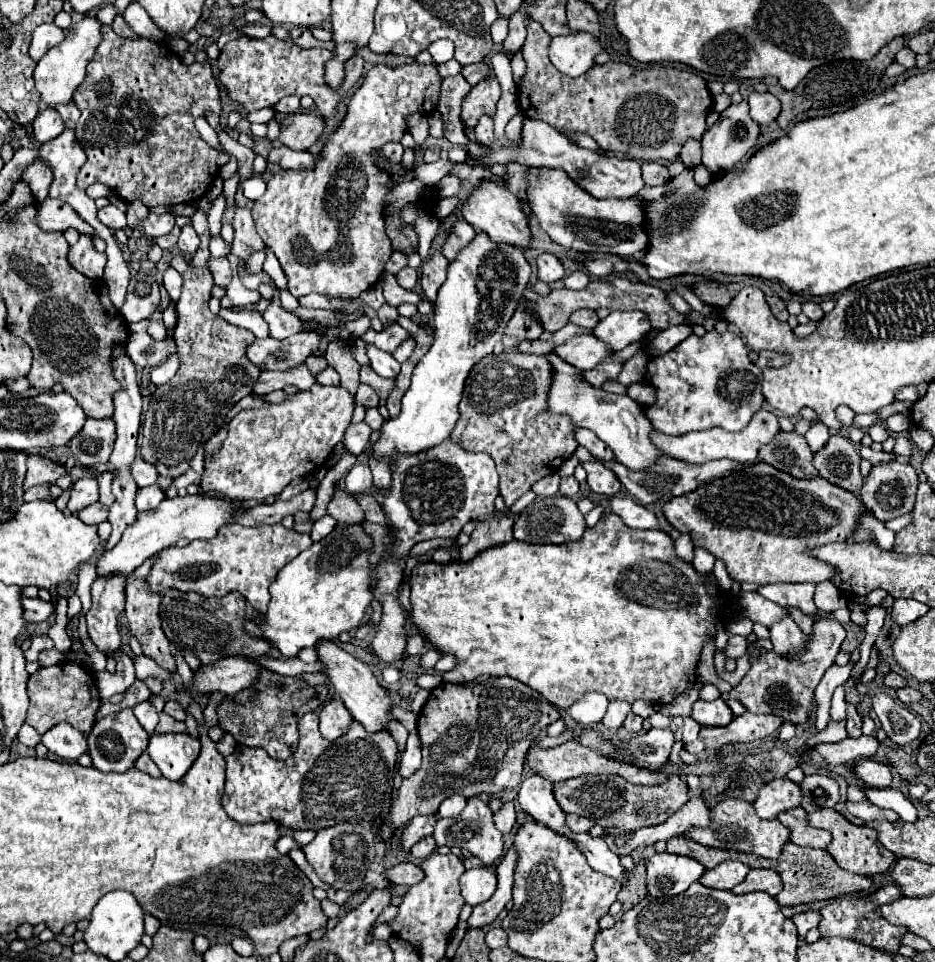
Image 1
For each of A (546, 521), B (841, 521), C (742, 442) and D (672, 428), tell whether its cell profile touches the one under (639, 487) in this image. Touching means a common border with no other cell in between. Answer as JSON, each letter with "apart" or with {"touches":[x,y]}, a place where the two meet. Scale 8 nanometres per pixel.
{"A":"apart","B":{"touches":[703,484]},"C":{"touches":[702,462]},"D":"apart"}

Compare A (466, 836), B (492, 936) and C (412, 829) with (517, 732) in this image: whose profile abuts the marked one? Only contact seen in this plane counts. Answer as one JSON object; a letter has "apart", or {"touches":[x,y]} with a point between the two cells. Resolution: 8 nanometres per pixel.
{"A":{"touches":[475,796]},"B":"apart","C":{"touches":[419,814]}}

